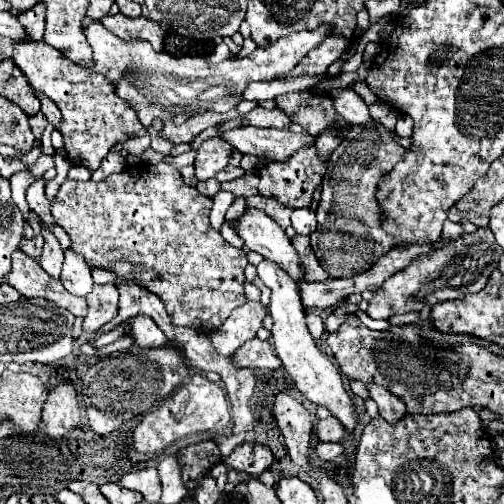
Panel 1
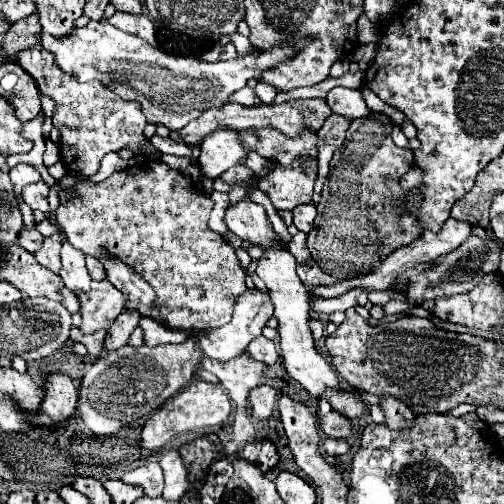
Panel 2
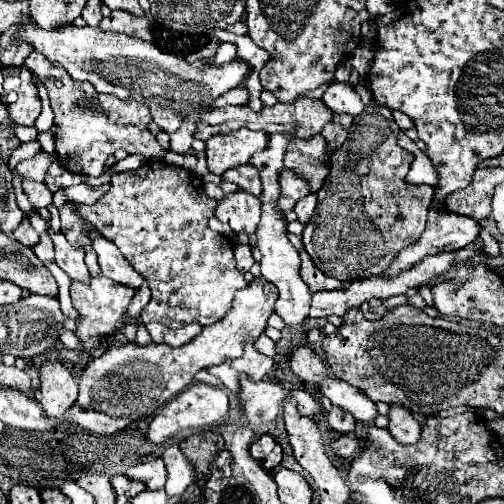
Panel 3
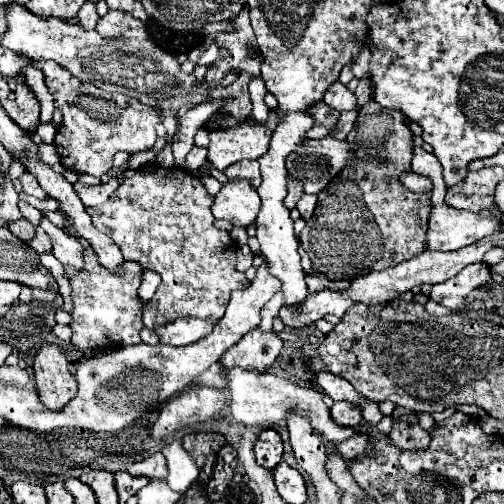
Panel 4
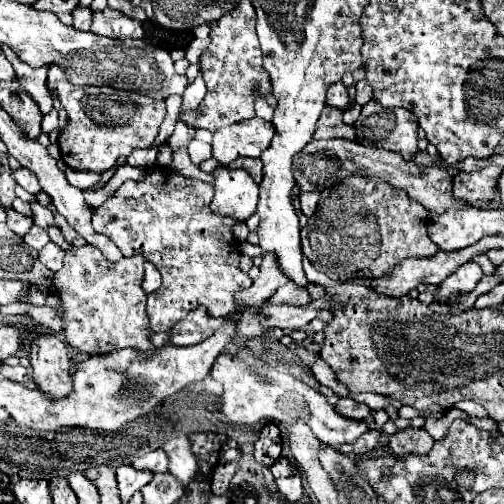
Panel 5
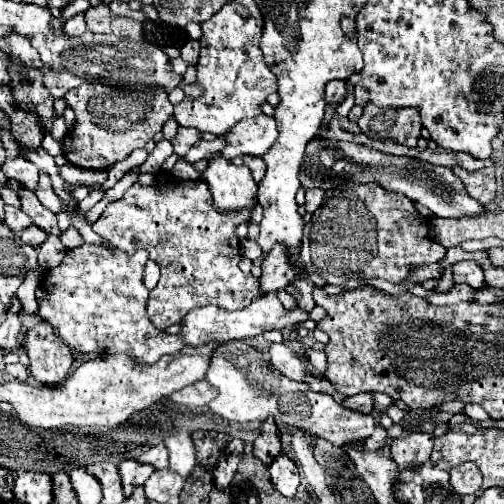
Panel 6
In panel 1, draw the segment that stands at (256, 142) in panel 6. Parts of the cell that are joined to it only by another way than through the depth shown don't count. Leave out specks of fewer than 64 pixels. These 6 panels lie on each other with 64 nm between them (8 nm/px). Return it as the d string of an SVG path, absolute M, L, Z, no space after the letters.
M214 136L202 142L202 146L196 152L196 178L208 180L214 178L220 170L224 170L230 164L234 146L228 144L224 138Z

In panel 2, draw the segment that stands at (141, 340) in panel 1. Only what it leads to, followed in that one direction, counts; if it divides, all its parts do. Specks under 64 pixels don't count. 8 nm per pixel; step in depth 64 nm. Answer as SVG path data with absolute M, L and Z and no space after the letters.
M140 318L140 326L144 330L144 344L146 346L182 344L194 334L190 330L172 330L164 324L158 324L154 318Z

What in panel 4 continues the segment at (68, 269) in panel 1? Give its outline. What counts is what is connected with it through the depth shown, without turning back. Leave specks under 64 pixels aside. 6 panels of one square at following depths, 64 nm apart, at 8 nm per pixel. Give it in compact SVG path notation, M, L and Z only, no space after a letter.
M42 216L40 220L40 228L50 236L52 246L54 246L54 256L62 262L62 264L70 264L74 268L82 268L84 260L82 260L82 246L78 240L70 238L68 234L64 234L58 226L54 226L46 216Z

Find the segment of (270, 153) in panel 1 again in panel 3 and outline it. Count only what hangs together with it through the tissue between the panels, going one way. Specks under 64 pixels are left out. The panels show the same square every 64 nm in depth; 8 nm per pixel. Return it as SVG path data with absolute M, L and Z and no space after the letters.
M324 136L296 138L296 144L284 154L284 168L302 176L316 194L332 170L332 152L328 152Z

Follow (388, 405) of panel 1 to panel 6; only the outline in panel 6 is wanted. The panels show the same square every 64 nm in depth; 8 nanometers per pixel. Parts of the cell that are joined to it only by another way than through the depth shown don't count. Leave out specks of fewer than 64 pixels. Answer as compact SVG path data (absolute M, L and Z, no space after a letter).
M412 432L402 438L392 440L392 460L398 468L420 470L422 464L430 458L434 436L426 432Z

